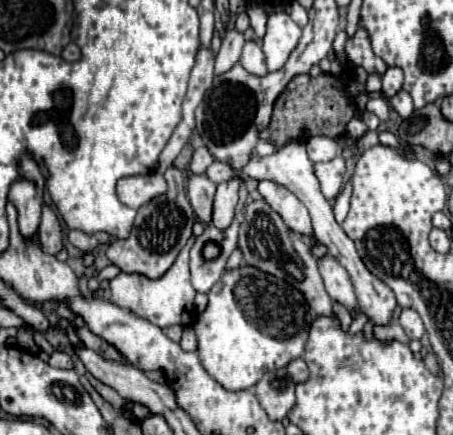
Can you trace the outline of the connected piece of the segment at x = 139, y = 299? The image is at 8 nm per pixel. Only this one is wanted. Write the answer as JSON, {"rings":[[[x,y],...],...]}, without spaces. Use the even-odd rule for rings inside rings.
{"rings":[[[193,237],[187,241],[183,251],[179,253],[177,261],[171,265],[171,269],[161,277],[161,279],[147,279],[143,275],[127,275],[119,273],[111,281],[111,301],[119,307],[129,307],[135,315],[149,319],[153,325],[165,329],[169,325],[183,325],[189,327],[193,325],[195,317],[195,289],[191,285],[191,275],[189,275],[189,249],[193,245]]]}

